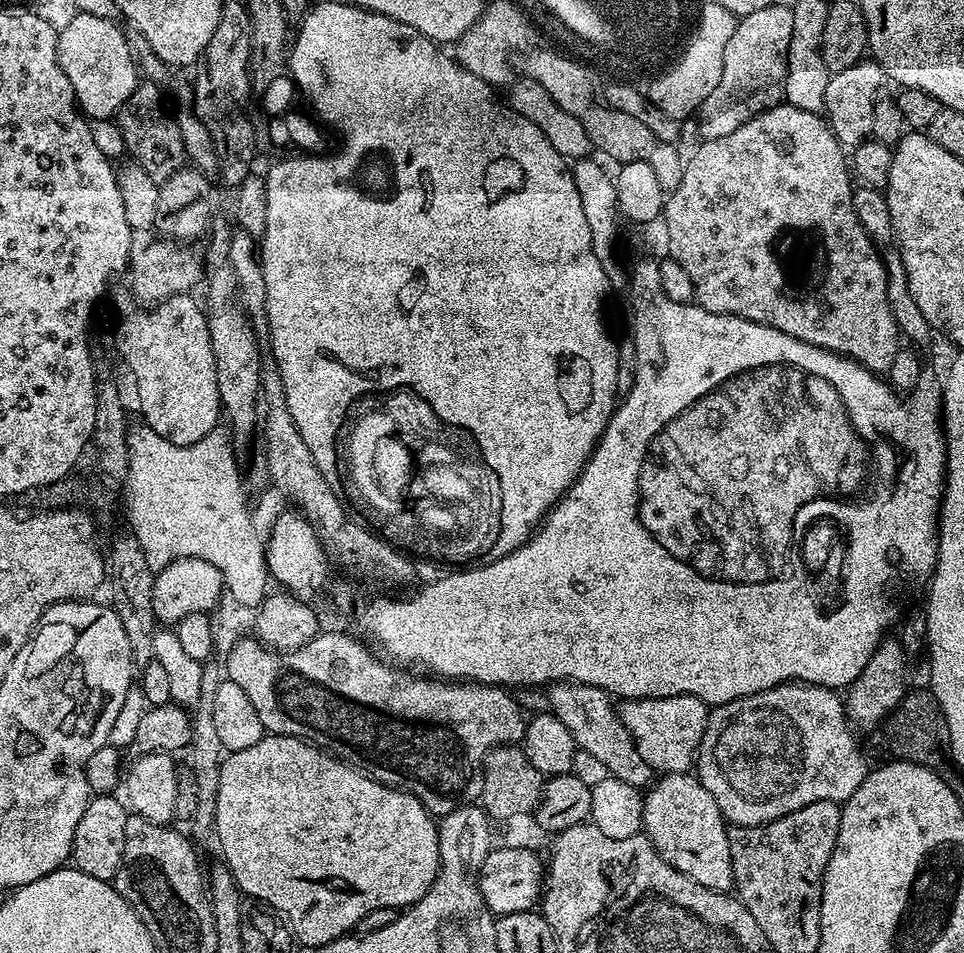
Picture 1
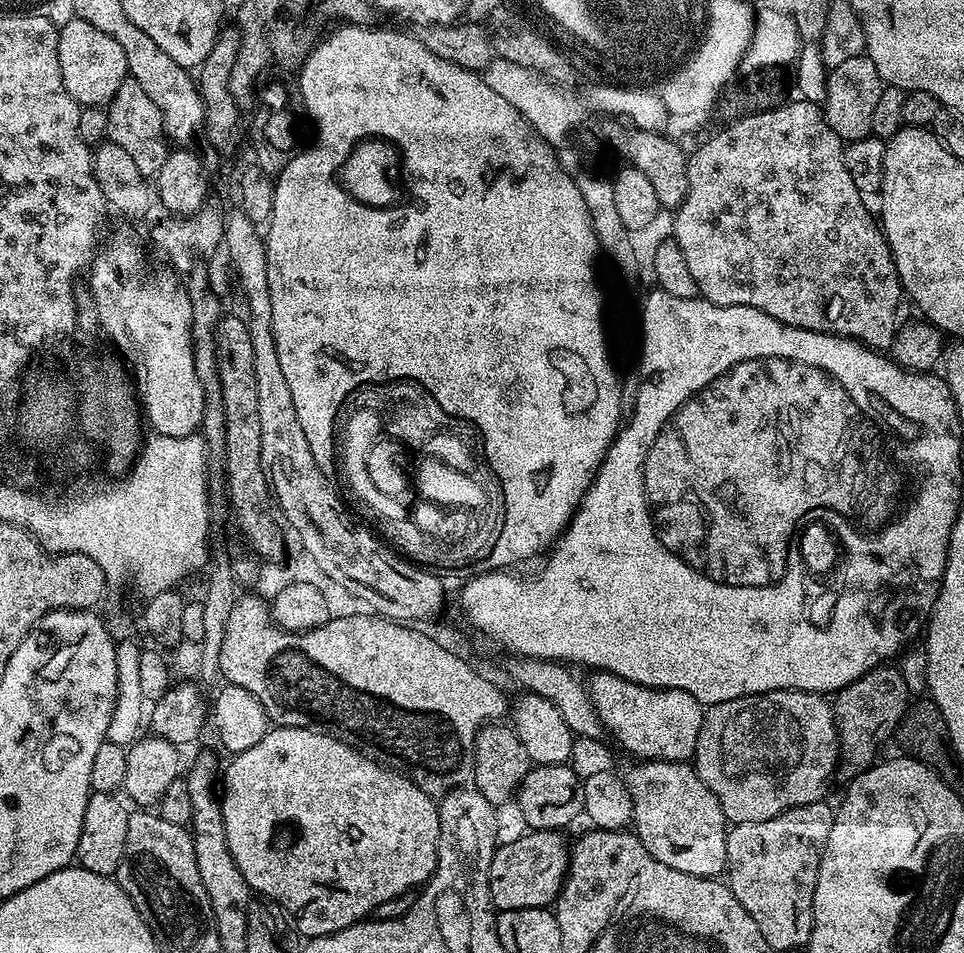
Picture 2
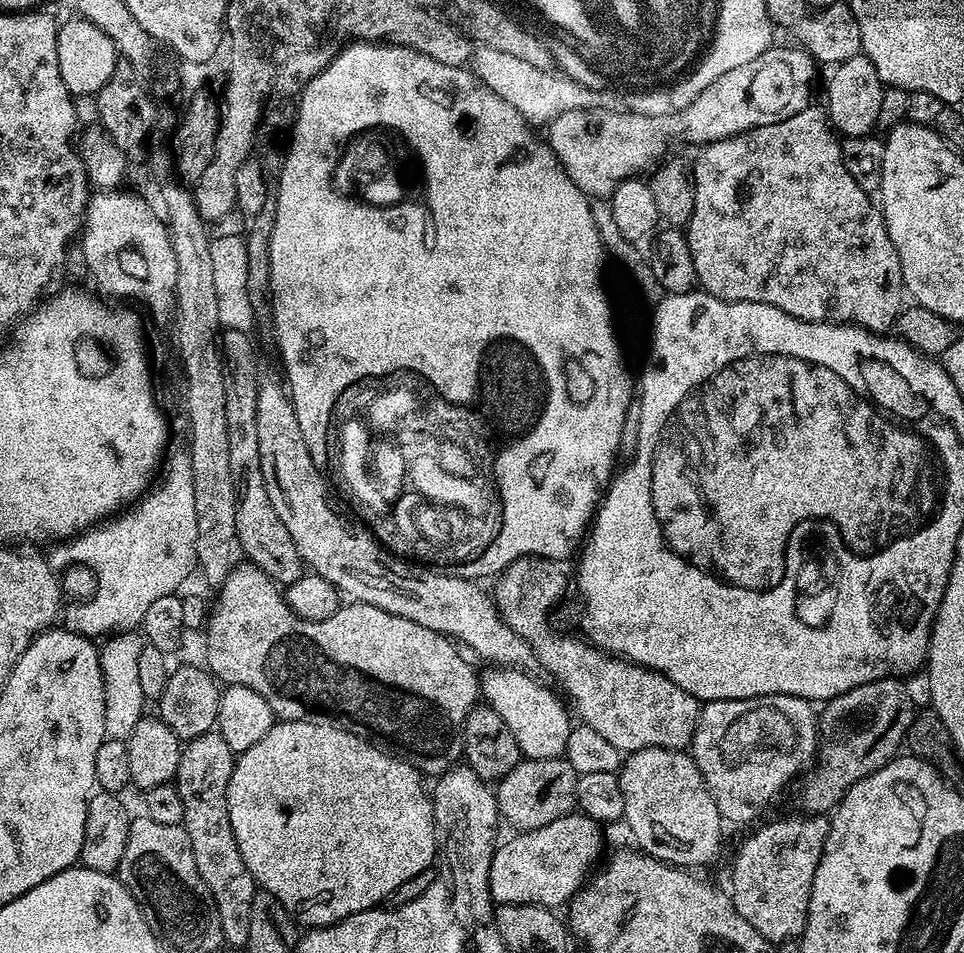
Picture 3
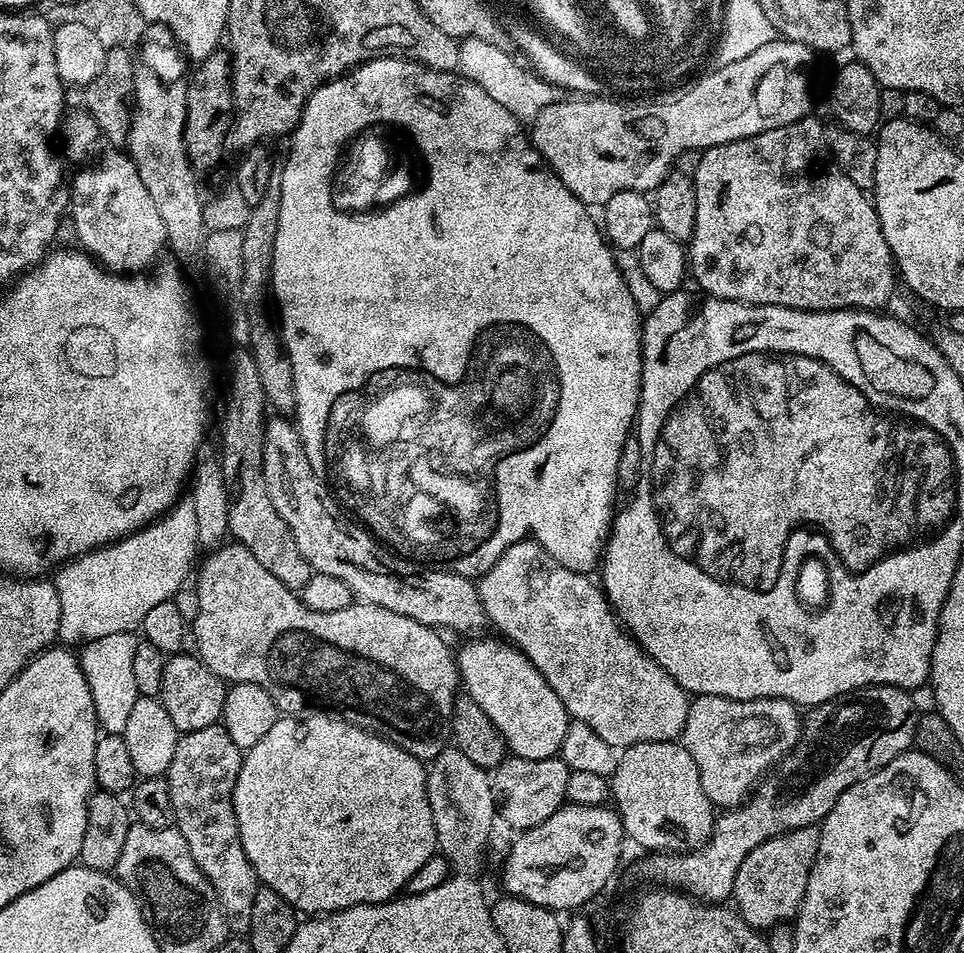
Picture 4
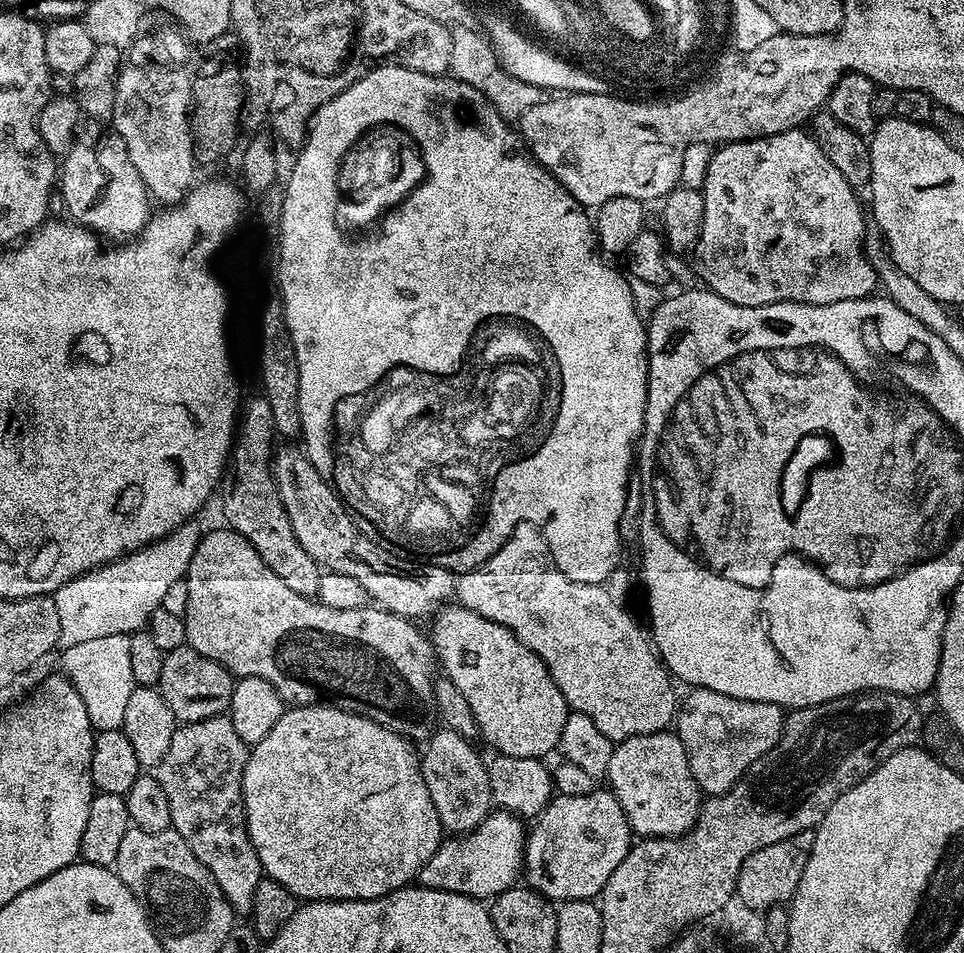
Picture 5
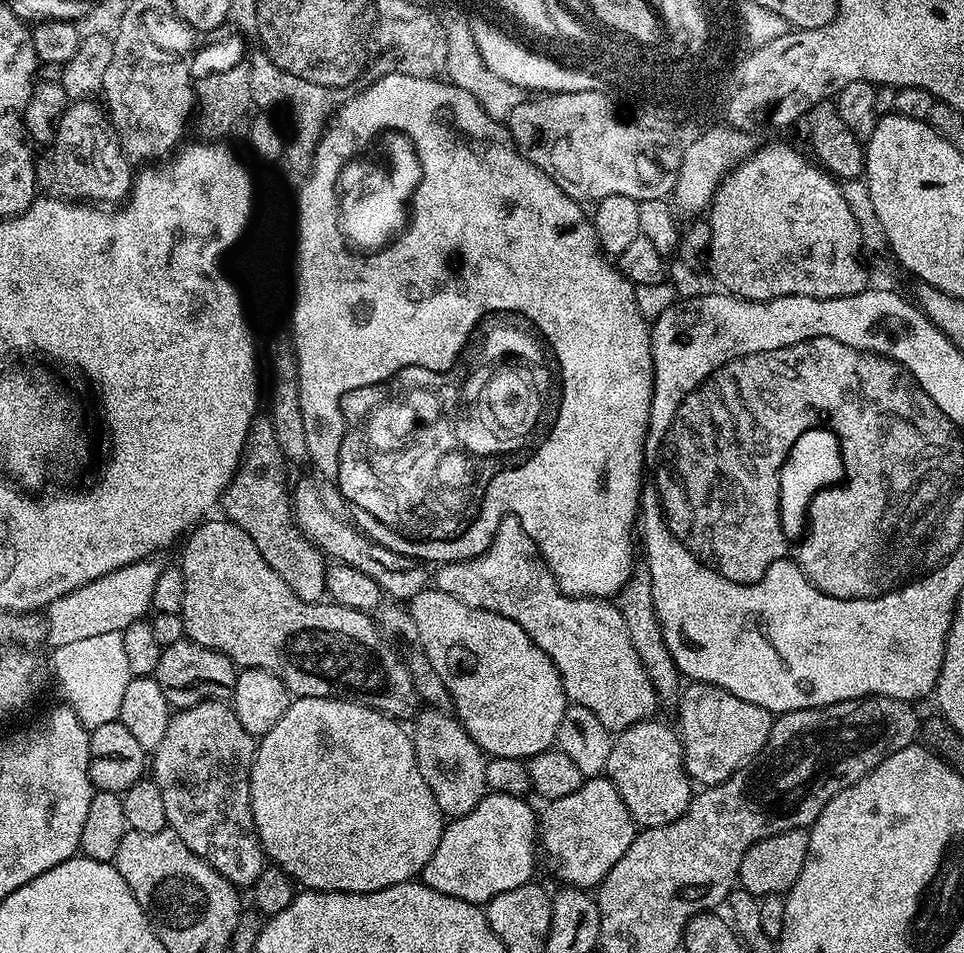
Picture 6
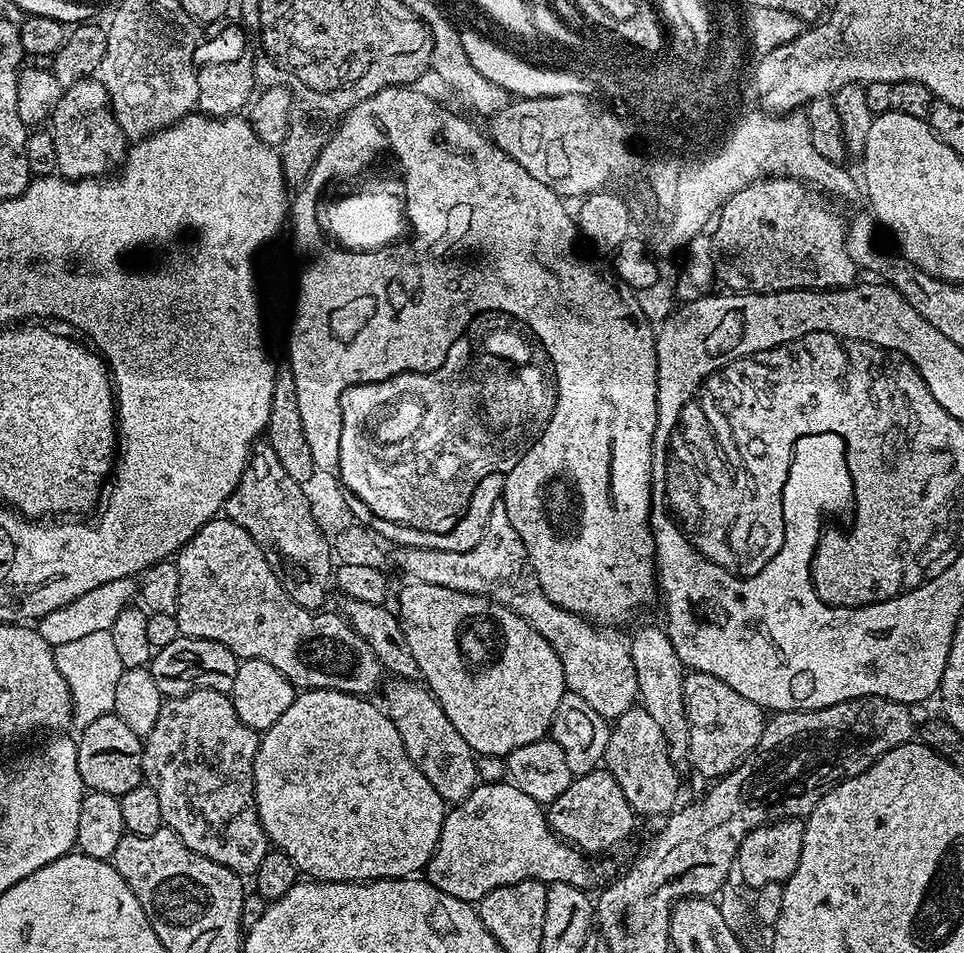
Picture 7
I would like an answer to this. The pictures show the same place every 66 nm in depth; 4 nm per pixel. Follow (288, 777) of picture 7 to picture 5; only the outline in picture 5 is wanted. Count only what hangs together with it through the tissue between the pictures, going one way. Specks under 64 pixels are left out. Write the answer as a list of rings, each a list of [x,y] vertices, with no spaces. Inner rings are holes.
[[[309,704],[307,706],[289,707],[274,722],[270,734],[262,738],[262,742],[251,745],[246,770],[242,778],[244,791],[244,813],[246,826],[250,834],[250,842],[258,854],[258,862],[264,867],[264,876],[278,882],[290,890],[297,901],[310,900],[373,900],[399,888],[407,888],[419,877],[422,866],[430,862],[430,858],[438,850],[442,842],[440,824],[442,817],[434,810],[434,798],[430,798],[430,790],[422,778],[420,756],[414,749],[413,741],[394,734],[394,730],[386,730],[378,722],[341,708],[326,704]]]

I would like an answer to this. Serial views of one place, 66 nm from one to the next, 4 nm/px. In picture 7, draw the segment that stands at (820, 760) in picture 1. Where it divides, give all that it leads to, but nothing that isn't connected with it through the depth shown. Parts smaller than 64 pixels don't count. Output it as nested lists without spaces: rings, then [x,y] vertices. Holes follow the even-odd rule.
[[[695,670],[685,675],[684,701],[690,726],[688,760],[702,775],[726,776],[751,756],[764,733],[765,709],[750,702],[750,698],[742,698],[738,690],[730,690],[726,682]]]

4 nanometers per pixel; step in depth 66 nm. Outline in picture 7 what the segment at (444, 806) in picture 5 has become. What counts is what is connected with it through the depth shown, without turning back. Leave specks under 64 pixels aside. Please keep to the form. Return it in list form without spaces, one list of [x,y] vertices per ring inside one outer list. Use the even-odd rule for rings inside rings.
[[[399,678],[389,681],[382,688],[382,704],[406,746],[406,754],[410,754],[412,761],[420,767],[422,774],[426,774],[445,802],[465,800],[480,780],[476,769],[478,754],[468,745],[466,738],[454,730],[454,722],[446,718],[442,706],[423,683]]]

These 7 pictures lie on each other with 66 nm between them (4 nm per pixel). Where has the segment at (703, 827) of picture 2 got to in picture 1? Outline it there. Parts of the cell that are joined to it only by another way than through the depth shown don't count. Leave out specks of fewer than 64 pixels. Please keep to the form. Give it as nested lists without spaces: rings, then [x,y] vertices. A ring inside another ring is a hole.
[[[670,772],[661,775],[643,793],[643,835],[658,850],[664,863],[674,866],[686,878],[694,878],[702,886],[715,892],[731,893],[732,863],[730,862],[729,825],[714,802],[714,794],[702,786],[700,777],[687,772]]]

